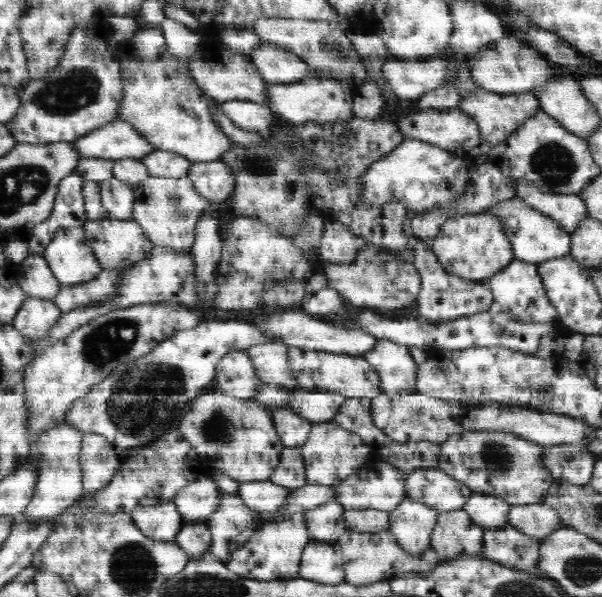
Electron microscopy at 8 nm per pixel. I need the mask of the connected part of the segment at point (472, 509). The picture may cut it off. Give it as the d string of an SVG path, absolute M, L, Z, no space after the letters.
M474 493L466 501L463 511L473 522L485 529L501 528L509 525L510 507L506 501L494 494Z

